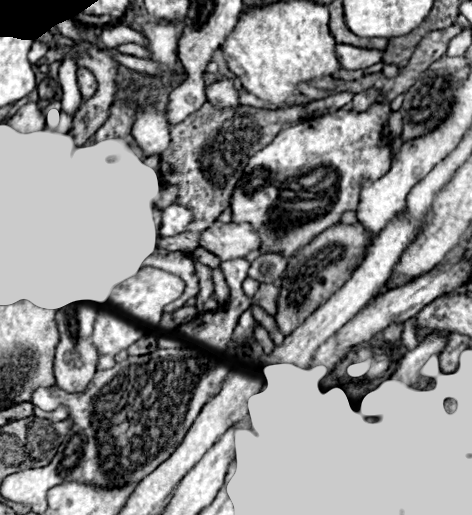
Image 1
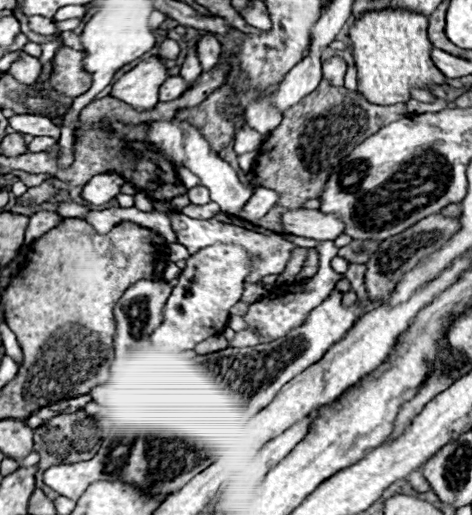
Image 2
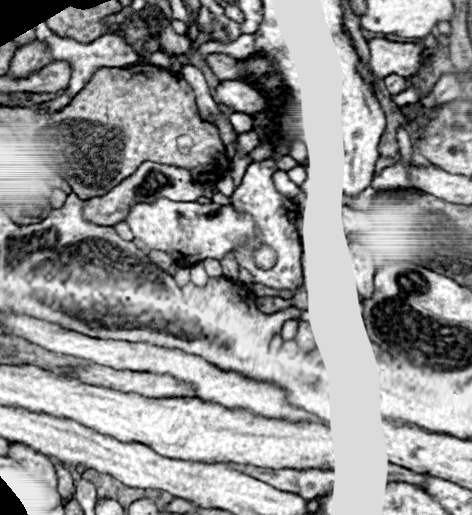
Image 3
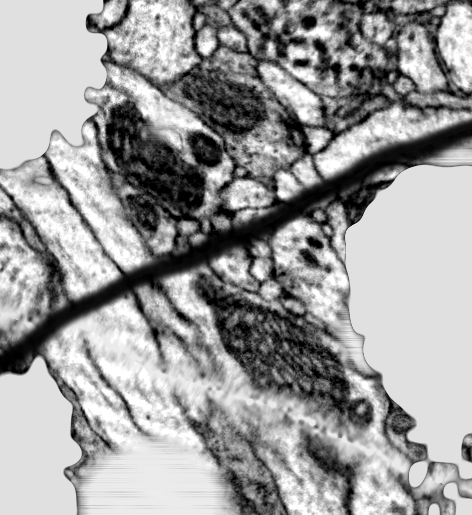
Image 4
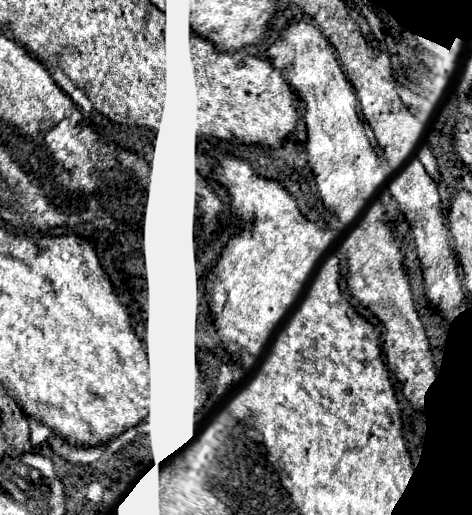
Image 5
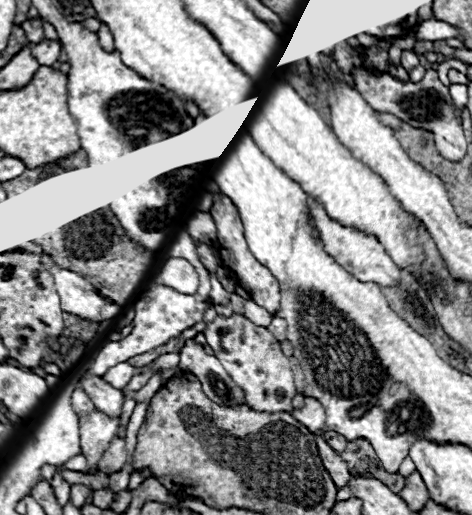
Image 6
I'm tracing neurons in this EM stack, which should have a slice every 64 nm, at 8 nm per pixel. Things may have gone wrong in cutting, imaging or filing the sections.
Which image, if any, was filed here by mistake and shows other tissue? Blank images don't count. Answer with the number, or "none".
5

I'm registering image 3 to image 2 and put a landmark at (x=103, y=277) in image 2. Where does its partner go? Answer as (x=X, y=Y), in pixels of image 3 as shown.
(x=162, y=140)

